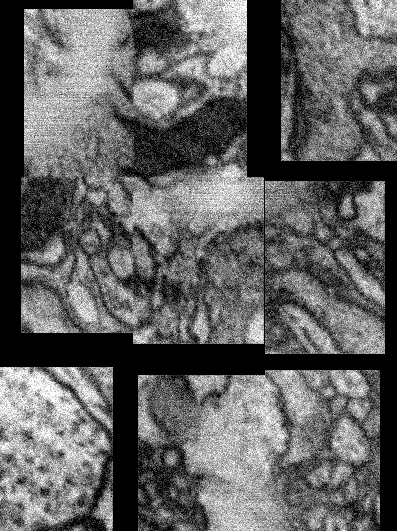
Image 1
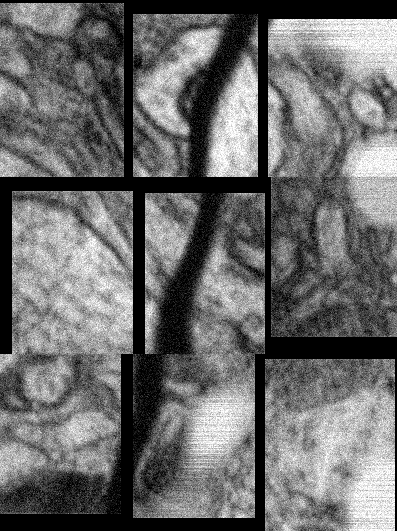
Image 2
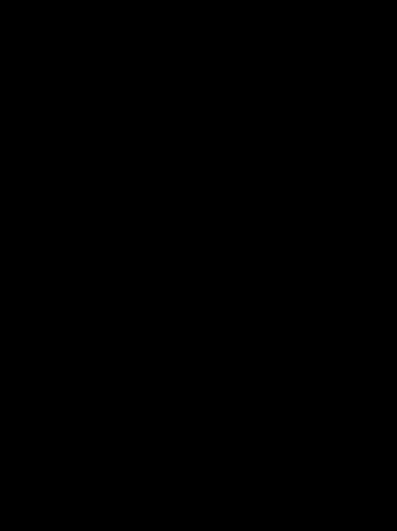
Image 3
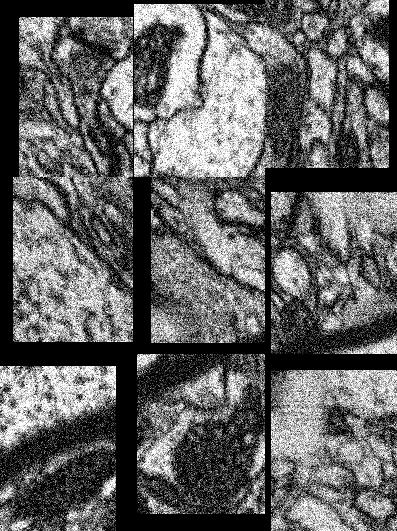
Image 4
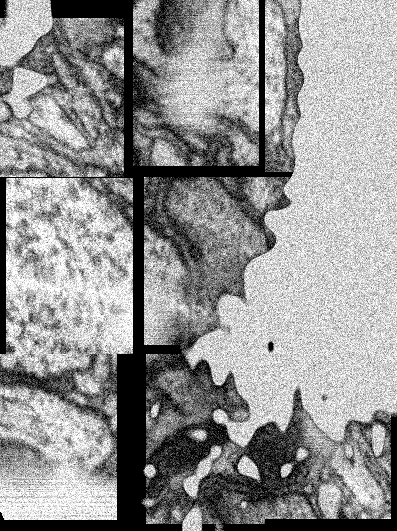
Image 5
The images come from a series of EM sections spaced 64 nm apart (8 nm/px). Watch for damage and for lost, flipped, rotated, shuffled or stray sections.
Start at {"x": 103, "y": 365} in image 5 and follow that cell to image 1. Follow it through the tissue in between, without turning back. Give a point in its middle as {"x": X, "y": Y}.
{"x": 200, "y": 6}

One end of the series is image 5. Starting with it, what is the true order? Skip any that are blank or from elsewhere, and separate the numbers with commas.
5, 4, 2, 1

